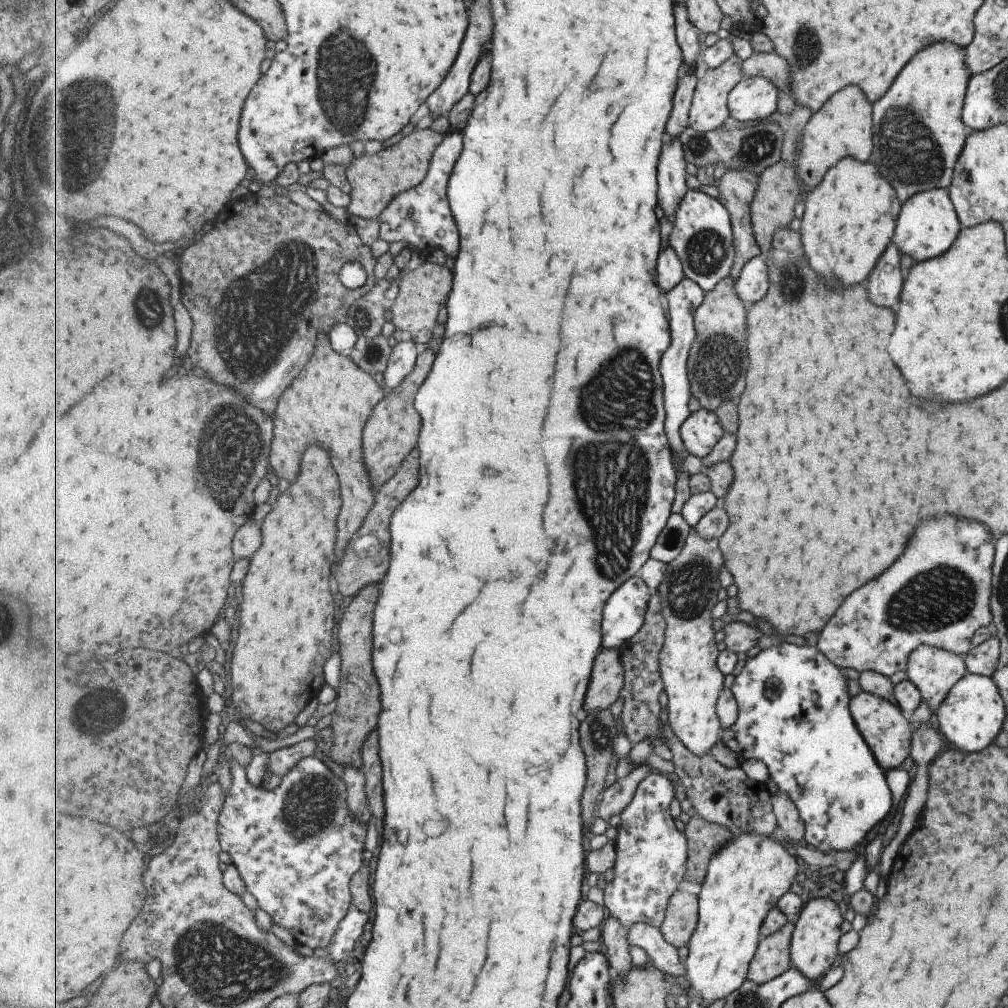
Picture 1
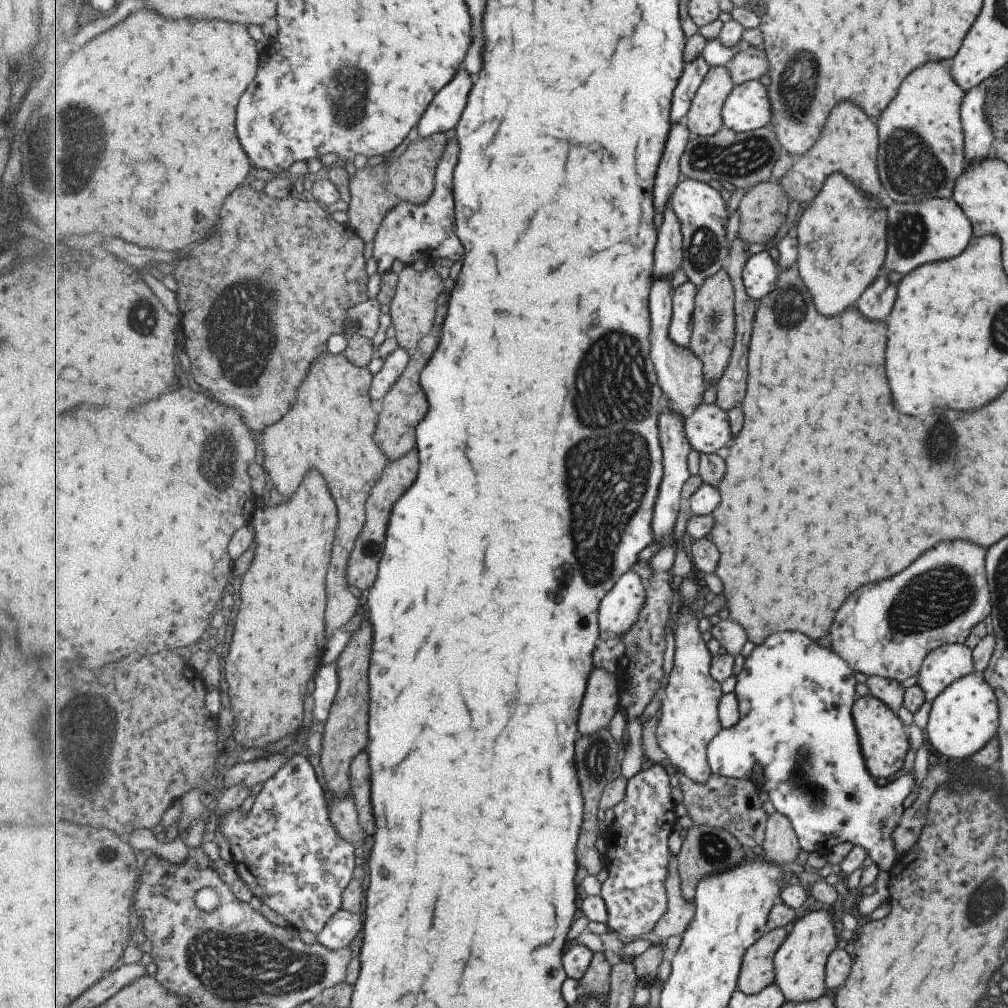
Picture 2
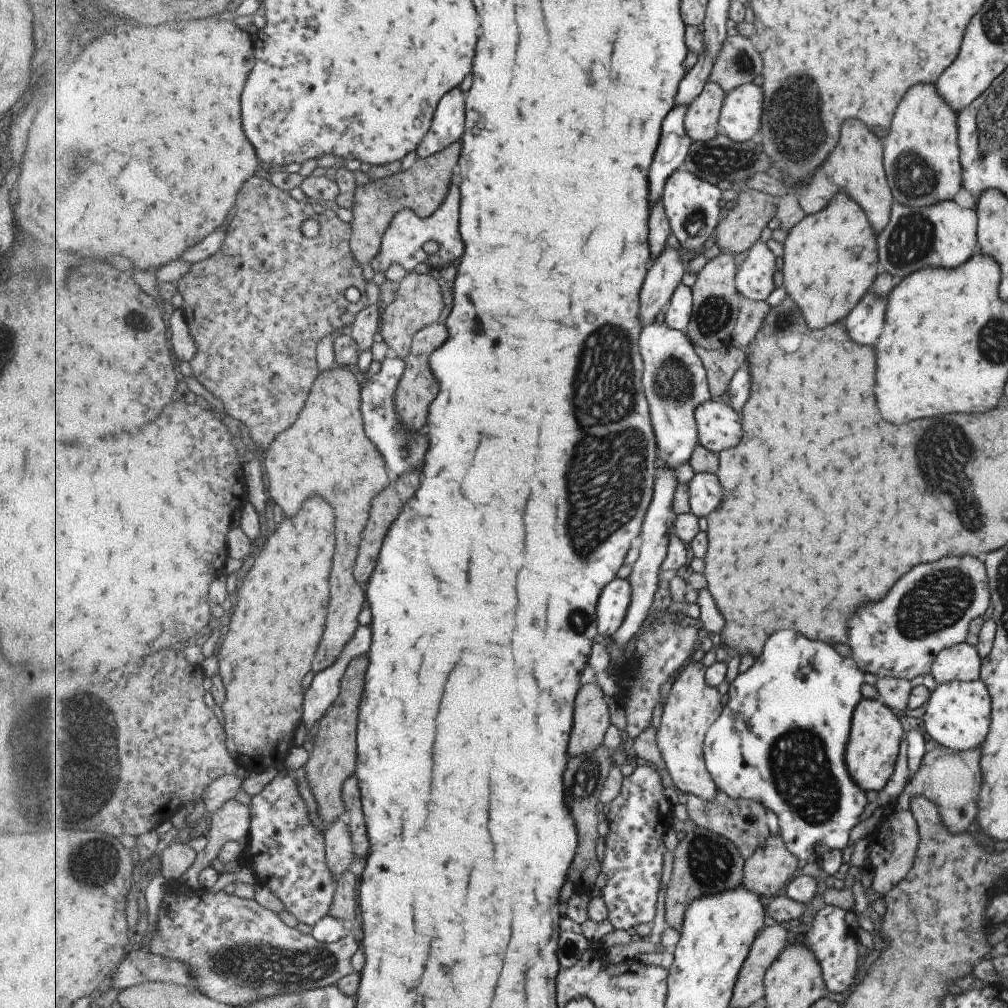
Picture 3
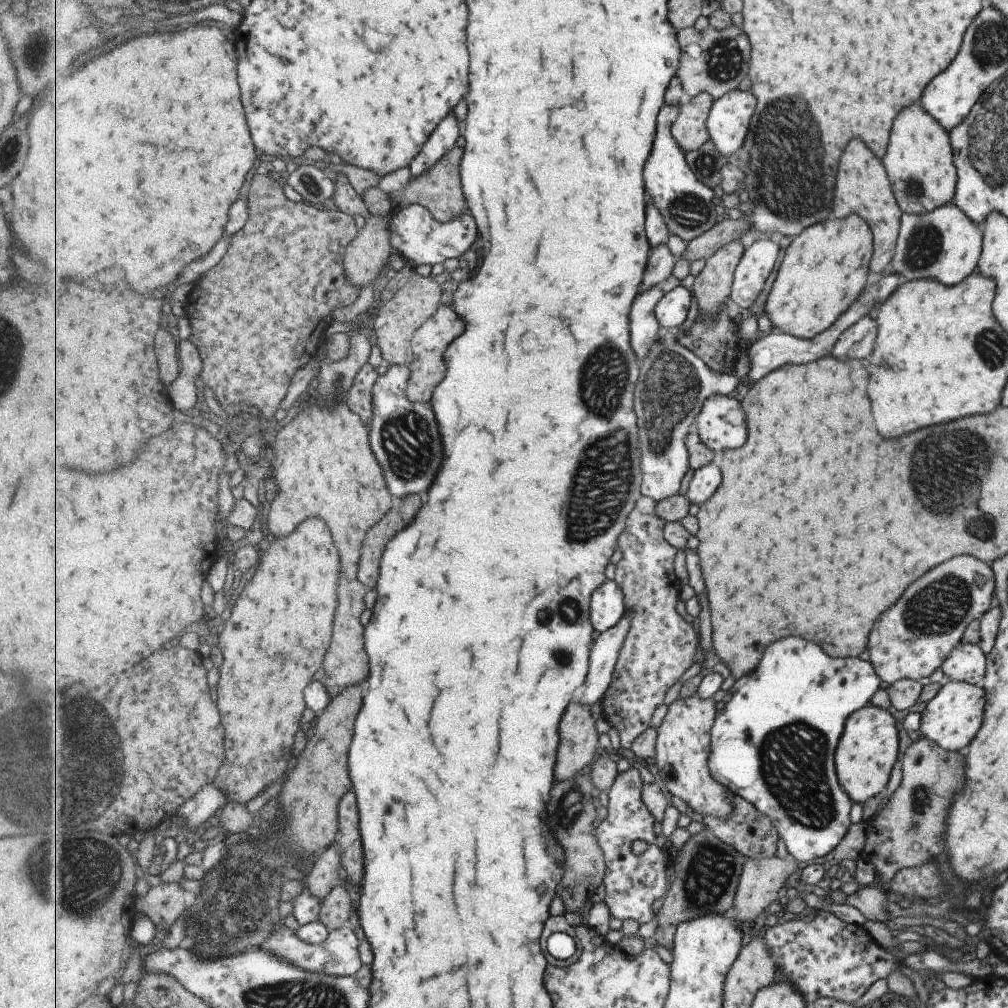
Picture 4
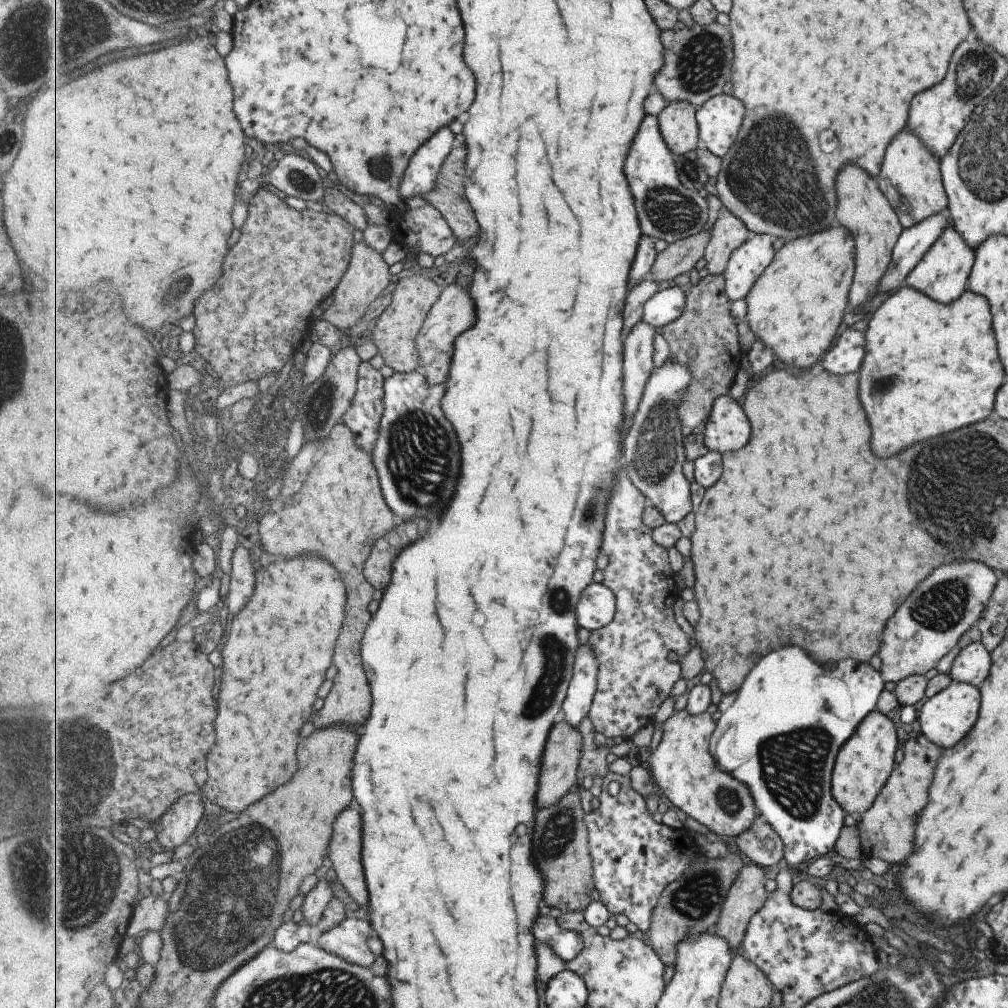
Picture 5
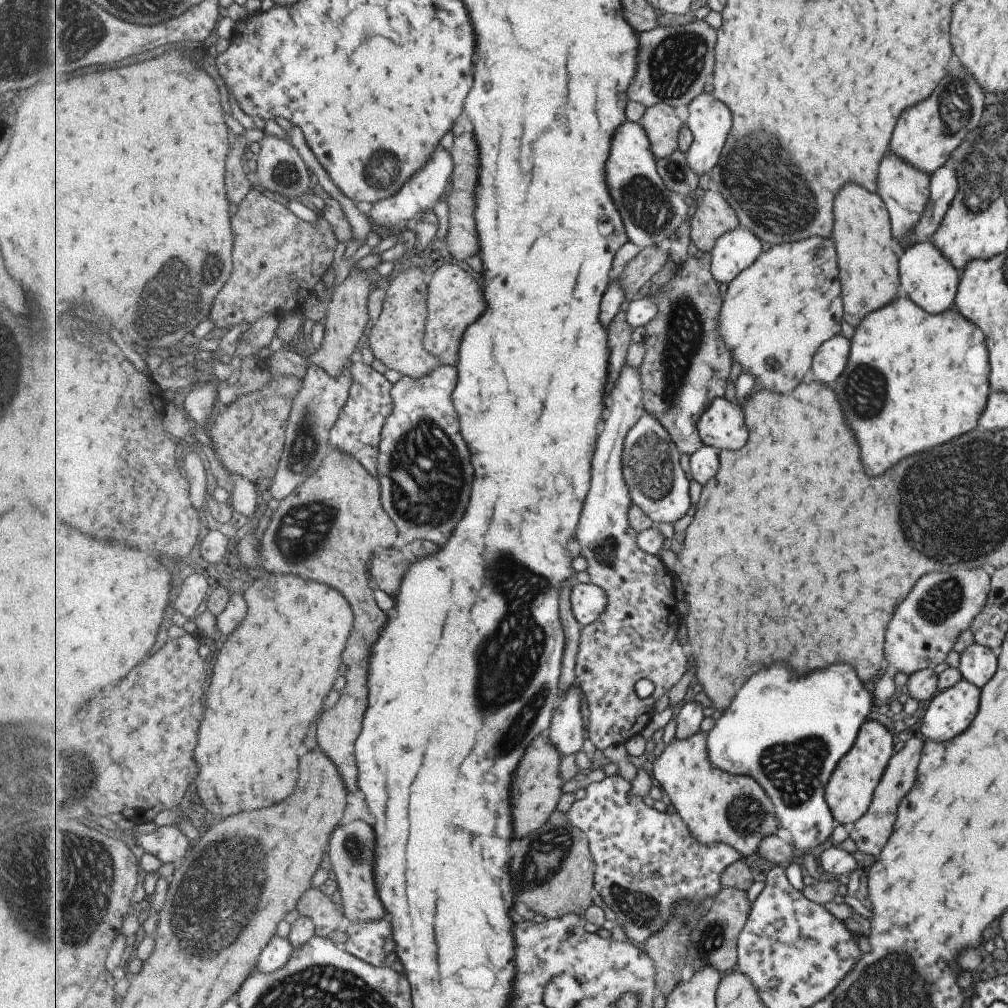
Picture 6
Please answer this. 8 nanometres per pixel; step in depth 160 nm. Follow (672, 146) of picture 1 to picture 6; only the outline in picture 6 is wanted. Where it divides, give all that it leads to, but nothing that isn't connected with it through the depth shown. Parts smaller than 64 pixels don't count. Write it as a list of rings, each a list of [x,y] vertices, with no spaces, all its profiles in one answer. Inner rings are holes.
[[[627,363],[622,368],[610,398],[609,412],[605,416],[606,420],[597,442],[597,454],[593,460],[592,488],[576,534],[580,546],[579,554],[587,560],[587,572],[591,582],[605,589],[610,598],[607,610],[595,622],[582,626],[575,665],[576,681],[589,704],[587,737],[599,750],[611,745],[624,744],[631,736],[639,734],[651,722],[652,715],[659,710],[667,692],[685,676],[689,666],[685,648],[677,638],[679,618],[675,614],[677,598],[673,574],[660,555],[645,552],[639,546],[640,532],[630,523],[629,513],[634,502],[624,475],[624,448],[629,431],[646,412],[641,364],[635,367]],[[643,678],[654,683],[654,692],[646,699],[639,698],[635,692],[637,682]]]

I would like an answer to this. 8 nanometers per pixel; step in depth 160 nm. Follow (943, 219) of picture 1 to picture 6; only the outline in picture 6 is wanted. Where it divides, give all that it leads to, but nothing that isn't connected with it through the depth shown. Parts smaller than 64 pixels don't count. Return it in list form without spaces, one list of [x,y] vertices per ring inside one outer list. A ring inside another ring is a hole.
[[[930,239],[923,240],[898,254],[899,292],[929,314],[943,313],[954,306],[959,271],[940,253]]]

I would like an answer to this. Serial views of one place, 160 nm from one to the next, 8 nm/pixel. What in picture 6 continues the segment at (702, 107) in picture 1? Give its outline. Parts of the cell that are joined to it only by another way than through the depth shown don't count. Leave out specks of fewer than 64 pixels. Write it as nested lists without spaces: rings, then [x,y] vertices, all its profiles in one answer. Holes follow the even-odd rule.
[[[659,103],[649,107],[641,124],[645,127],[652,144],[652,151],[659,159],[671,157],[680,148],[681,129],[685,126],[677,116],[674,106]]]

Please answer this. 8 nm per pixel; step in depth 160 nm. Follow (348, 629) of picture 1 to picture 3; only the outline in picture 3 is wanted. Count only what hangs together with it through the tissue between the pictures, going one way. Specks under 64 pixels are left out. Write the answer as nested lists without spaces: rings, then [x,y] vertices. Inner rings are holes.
[[[355,658],[349,664],[341,683],[337,704],[321,720],[321,728],[318,728],[319,736],[314,738],[313,752],[309,755],[305,766],[307,782],[315,796],[319,816],[328,825],[347,815],[344,782],[351,774],[355,774],[357,768],[357,720],[359,720],[359,706],[365,690],[367,668],[369,668],[367,658]]]

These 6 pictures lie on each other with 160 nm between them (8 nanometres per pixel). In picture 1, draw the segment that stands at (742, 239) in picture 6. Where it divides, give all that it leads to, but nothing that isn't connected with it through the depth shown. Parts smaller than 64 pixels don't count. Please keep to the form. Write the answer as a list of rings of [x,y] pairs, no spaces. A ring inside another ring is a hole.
[[[761,254],[745,265],[740,277],[736,280],[736,291],[741,300],[751,306],[768,293],[769,287],[768,262],[764,254]]]

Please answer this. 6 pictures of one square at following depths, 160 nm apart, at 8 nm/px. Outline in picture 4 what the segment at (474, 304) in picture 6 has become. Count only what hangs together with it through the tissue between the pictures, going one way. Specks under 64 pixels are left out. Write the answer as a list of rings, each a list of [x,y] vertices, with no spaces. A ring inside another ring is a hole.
[[[441,305],[440,309],[413,335],[412,351],[414,359],[410,363],[411,382],[408,384],[408,397],[415,402],[429,402],[431,406],[431,398],[435,388],[443,382],[445,378],[445,362],[443,362],[443,354],[445,348],[465,332],[465,322],[455,314],[453,308]]]

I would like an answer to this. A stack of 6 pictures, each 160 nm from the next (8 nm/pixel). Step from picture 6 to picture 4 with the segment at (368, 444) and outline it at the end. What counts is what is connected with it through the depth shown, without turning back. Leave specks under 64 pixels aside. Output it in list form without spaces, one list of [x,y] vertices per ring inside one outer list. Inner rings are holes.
[[[365,363],[357,373],[346,398],[351,410],[360,414],[369,424],[371,424],[374,416],[374,394],[372,390],[379,377],[375,367]]]

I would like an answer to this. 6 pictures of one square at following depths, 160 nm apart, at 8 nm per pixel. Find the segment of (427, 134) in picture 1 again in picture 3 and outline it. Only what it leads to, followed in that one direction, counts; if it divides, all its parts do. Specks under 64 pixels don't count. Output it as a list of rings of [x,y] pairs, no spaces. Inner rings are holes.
[[[455,142],[447,150],[443,149],[428,156],[417,158],[416,164],[406,171],[399,170],[390,177],[369,180],[356,188],[353,208],[352,251],[361,264],[371,264],[380,253],[385,233],[392,224],[393,216],[403,209],[413,210],[419,218],[429,218],[447,200],[447,190],[451,186],[453,168],[461,156],[461,144]]]

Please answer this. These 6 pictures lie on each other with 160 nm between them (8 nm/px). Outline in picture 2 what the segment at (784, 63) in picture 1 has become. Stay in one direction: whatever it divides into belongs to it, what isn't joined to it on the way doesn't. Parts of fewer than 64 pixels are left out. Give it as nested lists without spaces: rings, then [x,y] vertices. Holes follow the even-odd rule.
[[[749,46],[747,50],[740,51],[727,67],[735,84],[740,85],[768,74],[771,63],[768,54],[760,46]]]

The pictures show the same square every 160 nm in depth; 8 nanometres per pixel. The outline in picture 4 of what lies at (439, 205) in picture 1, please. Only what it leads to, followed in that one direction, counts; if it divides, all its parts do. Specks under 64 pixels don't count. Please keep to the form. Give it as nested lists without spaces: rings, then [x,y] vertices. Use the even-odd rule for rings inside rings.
[[[419,204],[407,205],[403,210],[399,209],[397,218],[392,218],[392,253],[410,263],[412,268],[419,264],[443,264],[447,260],[459,258],[463,252],[467,252],[477,240],[477,228],[475,220],[465,214],[465,218],[453,218],[453,222],[441,222],[433,216],[430,210]]]

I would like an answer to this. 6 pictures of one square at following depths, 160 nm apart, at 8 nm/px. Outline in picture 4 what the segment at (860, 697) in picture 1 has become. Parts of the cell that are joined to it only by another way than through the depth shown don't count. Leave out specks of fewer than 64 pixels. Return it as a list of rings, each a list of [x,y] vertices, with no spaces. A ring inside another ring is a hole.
[[[861,706],[845,721],[834,752],[836,779],[853,802],[863,803],[872,796],[880,796],[889,771],[897,758],[896,720],[886,710],[876,706]]]

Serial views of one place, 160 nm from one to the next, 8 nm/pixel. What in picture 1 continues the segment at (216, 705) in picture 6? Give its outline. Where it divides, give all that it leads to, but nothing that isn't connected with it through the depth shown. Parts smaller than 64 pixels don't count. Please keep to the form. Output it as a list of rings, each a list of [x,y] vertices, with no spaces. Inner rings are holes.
[[[313,446],[313,452],[305,452],[297,482],[291,482],[287,488],[275,488],[267,502],[273,512],[263,522],[265,542],[251,558],[251,568],[245,578],[245,610],[241,610],[241,628],[230,672],[233,674],[232,688],[237,696],[232,694],[231,704],[243,719],[277,734],[278,730],[289,730],[309,700],[317,696],[317,690],[323,688],[325,662],[335,652],[333,634],[337,626],[337,606],[331,592],[331,568],[335,564],[337,518],[343,500],[339,492],[339,476],[331,466],[325,448]]]

